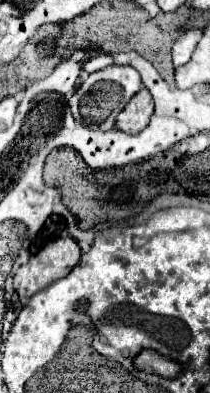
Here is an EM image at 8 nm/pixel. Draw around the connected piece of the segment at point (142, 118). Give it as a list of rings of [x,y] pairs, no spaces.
[[[141,89],[117,115],[117,127],[125,133],[139,133],[147,127],[151,115],[153,115],[153,99],[147,89]]]

